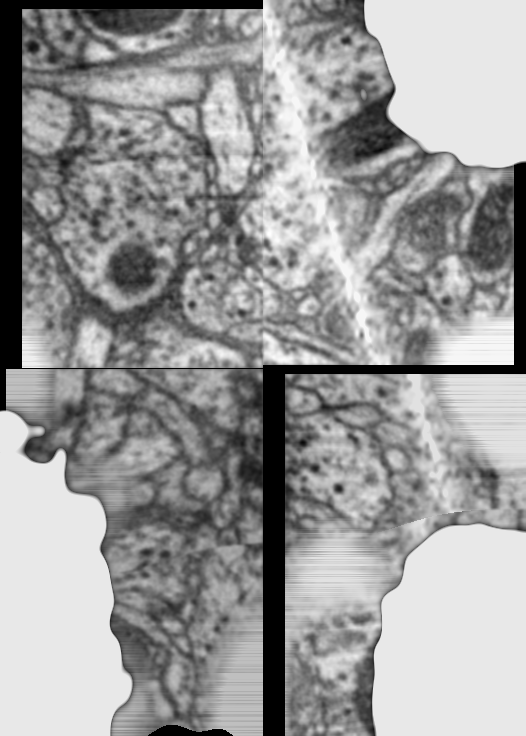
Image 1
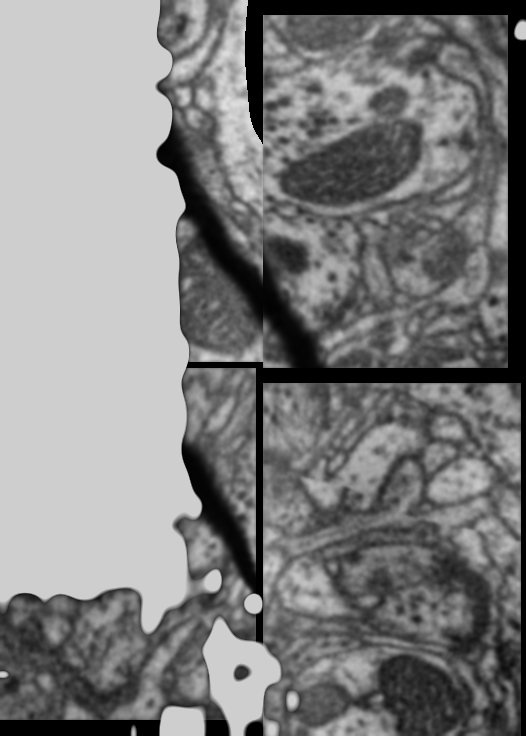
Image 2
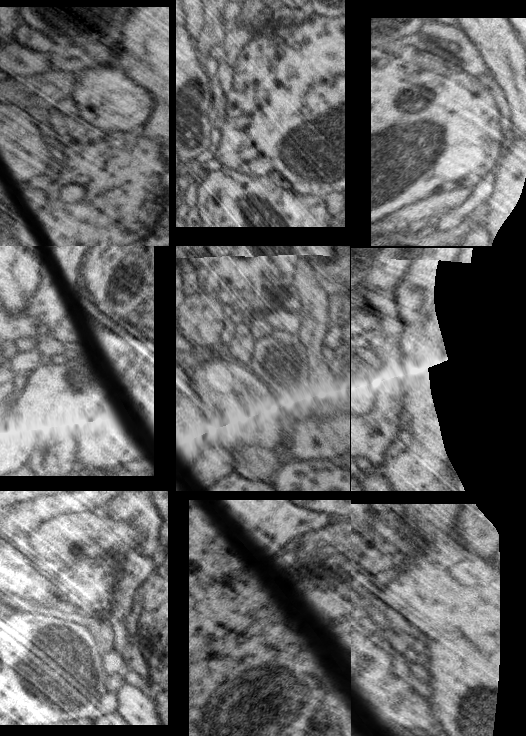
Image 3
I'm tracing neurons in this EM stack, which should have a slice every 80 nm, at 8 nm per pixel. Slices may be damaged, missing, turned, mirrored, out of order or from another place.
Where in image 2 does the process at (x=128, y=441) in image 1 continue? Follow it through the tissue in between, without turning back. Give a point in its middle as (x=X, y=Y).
(x=465, y=477)

